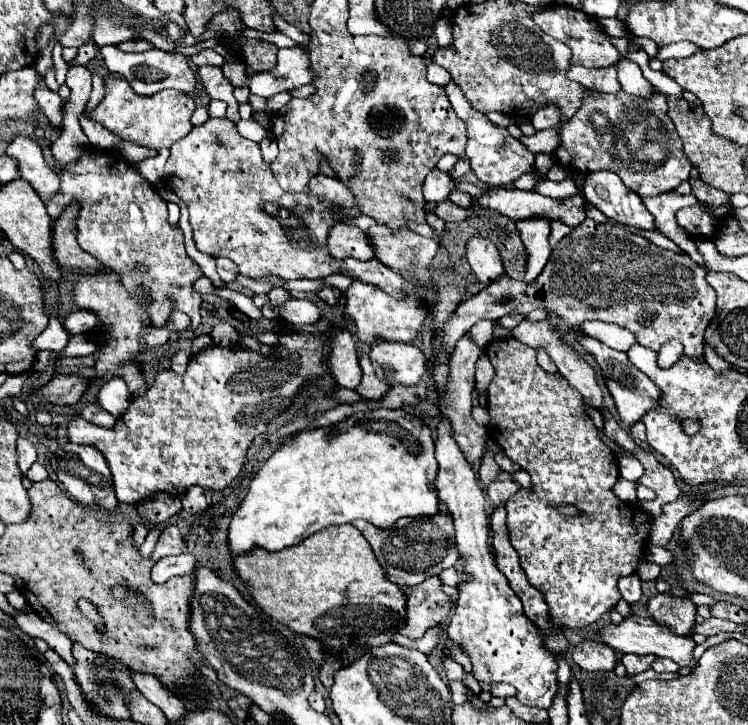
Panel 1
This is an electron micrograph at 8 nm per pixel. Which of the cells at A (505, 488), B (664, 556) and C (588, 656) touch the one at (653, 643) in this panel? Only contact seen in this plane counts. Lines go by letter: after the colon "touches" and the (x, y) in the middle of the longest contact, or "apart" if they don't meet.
A: apart
B: apart
C: touches (610, 647)

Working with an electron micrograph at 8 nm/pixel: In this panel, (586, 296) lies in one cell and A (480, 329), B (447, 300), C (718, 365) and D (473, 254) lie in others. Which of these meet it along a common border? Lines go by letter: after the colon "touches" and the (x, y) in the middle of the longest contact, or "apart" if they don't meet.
A: touches (482, 320)
B: touches (449, 319)
C: touches (703, 350)
D: touches (495, 279)

